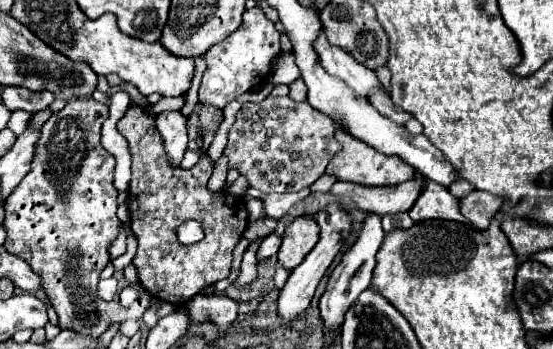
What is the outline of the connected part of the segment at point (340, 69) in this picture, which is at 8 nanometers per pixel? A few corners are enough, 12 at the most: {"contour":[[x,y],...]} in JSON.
{"contour":[[323,32],[315,42],[321,66],[341,78],[357,98],[383,88],[367,66],[331,46]]}

